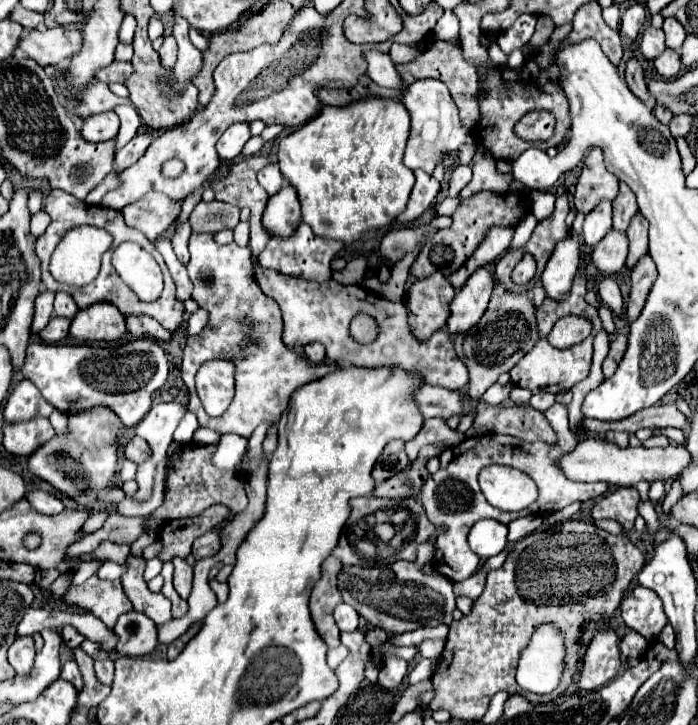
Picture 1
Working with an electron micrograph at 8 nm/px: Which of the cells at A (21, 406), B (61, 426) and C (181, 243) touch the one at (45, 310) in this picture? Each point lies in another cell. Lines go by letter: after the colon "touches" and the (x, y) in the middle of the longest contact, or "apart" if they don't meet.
A: apart
B: apart
C: apart

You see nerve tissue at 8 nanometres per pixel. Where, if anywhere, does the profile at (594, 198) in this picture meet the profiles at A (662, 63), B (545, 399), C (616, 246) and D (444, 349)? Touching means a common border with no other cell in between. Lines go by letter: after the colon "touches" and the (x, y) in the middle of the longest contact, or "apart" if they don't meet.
A: apart
B: apart
C: apart
D: apart

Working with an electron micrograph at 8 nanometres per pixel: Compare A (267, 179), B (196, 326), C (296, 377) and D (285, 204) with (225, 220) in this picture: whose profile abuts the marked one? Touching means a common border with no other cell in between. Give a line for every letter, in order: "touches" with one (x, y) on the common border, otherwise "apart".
A: apart
B: apart
C: touches (202, 233)
D: apart

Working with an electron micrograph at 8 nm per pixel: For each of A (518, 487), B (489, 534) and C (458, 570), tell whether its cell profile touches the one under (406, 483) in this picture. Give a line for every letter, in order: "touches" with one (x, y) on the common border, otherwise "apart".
A: apart
B: apart
C: touches (421, 485)

